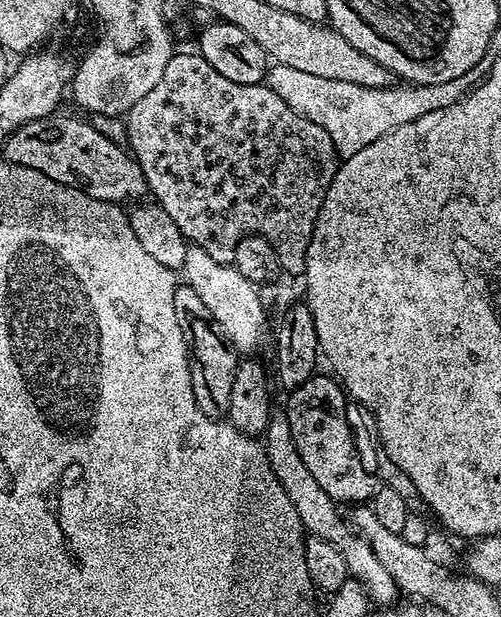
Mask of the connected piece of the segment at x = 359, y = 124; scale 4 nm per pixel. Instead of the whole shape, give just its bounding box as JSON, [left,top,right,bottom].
[265,64,472,158]

